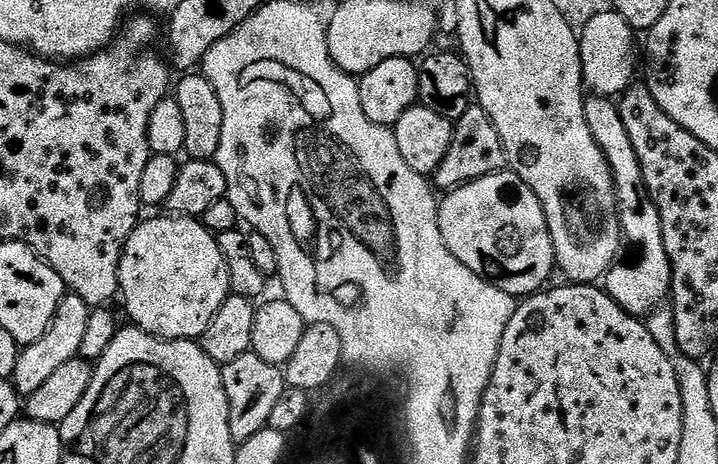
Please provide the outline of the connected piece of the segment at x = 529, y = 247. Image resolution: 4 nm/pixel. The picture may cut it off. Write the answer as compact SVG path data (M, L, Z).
M495 172L453 188L445 196L437 207L439 229L447 249L468 270L517 298L535 295L549 283L556 255L545 211L534 190L516 172Z

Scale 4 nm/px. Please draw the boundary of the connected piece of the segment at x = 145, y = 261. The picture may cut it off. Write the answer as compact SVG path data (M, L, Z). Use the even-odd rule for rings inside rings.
M163 214L164 216L156 216L153 220L147 218L141 219L137 223L136 228L128 236L128 241L124 247L124 253L120 259L120 291L119 295L124 296L124 308L128 311L128 316L135 327L149 332L151 336L159 336L161 340L196 340L203 336L206 326L210 326L210 318L214 318L214 314L218 314L218 306L222 306L222 302L226 302L231 293L230 274L226 270L226 258L222 258L222 250L220 249L220 241L206 227L201 224L199 219L191 216L177 216L175 214Z

